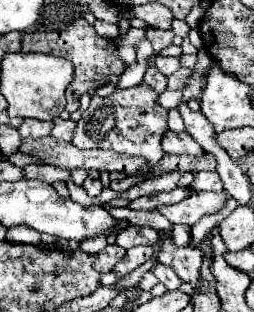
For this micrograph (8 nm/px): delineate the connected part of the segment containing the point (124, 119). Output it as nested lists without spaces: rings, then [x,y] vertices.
[[[141,83],[131,89],[117,89],[109,97],[91,97],[89,109],[83,111],[73,143],[79,149],[113,149],[123,155],[141,155],[149,163],[163,157],[161,137],[167,131],[167,109],[157,105],[157,93]]]

